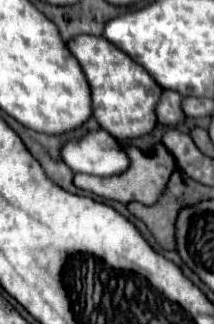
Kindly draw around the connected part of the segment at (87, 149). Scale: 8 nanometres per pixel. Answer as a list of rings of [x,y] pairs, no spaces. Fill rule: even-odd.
[[[106,130],[88,132],[82,140],[70,140],[62,148],[64,162],[80,174],[114,176],[130,166],[126,150]]]

